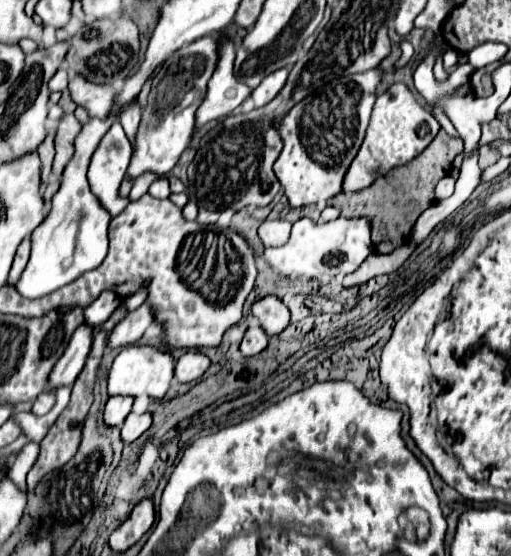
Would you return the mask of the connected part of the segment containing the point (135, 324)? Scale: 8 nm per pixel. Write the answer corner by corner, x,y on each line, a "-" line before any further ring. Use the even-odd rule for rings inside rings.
141,304
137,310
129,312
109,334
109,348
125,346
125,344
135,344
145,330
149,328
155,314
151,312
151,304

